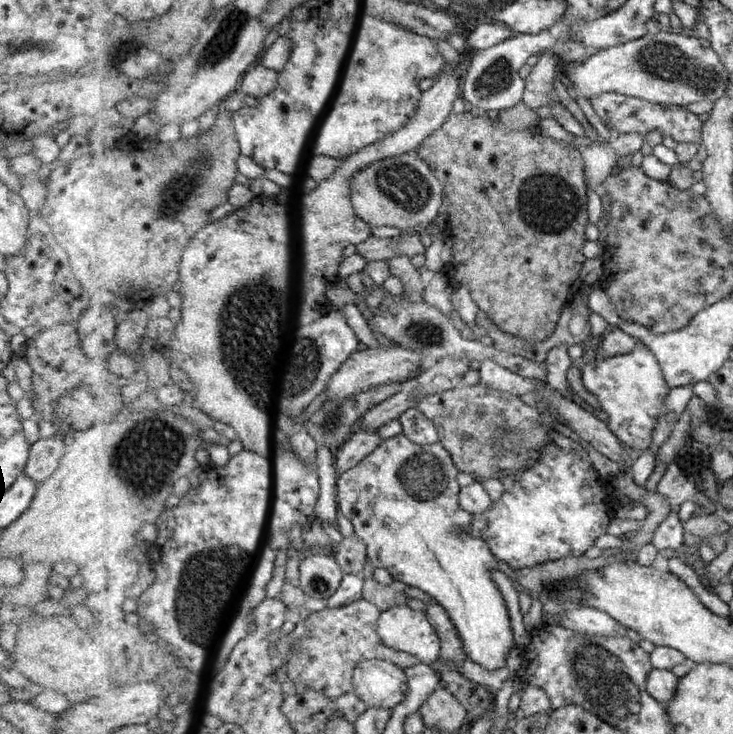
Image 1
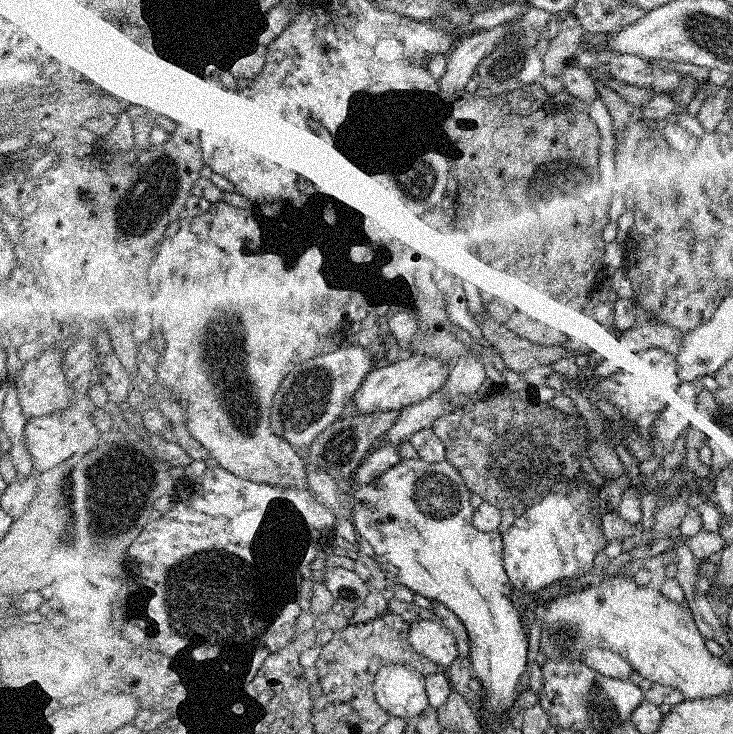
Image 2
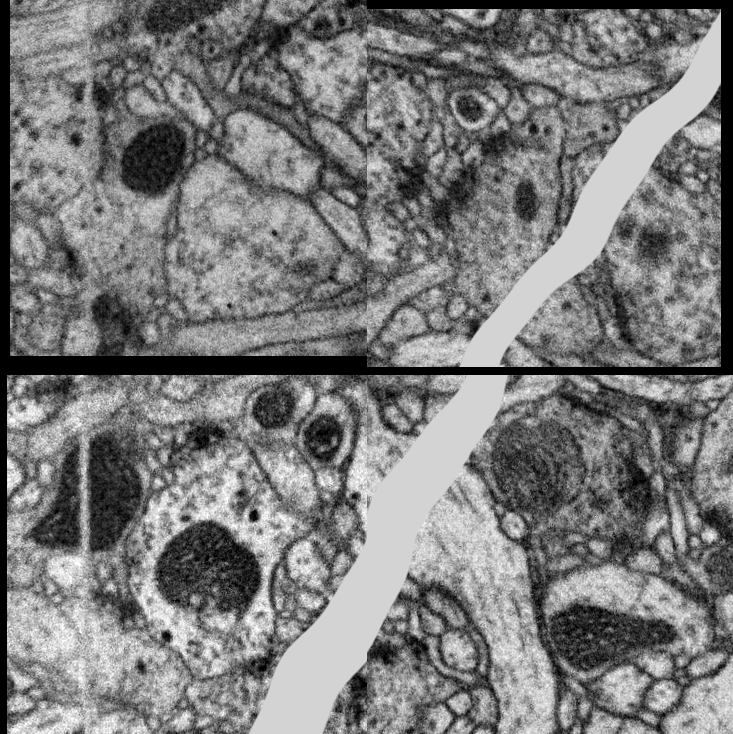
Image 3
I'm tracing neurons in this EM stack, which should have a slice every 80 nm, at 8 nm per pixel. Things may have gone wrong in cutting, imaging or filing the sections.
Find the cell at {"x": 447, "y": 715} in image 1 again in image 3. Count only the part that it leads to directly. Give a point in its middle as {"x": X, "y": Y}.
{"x": 486, "y": 704}

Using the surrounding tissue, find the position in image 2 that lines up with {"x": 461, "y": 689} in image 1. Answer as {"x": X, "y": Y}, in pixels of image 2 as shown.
{"x": 472, "y": 703}

